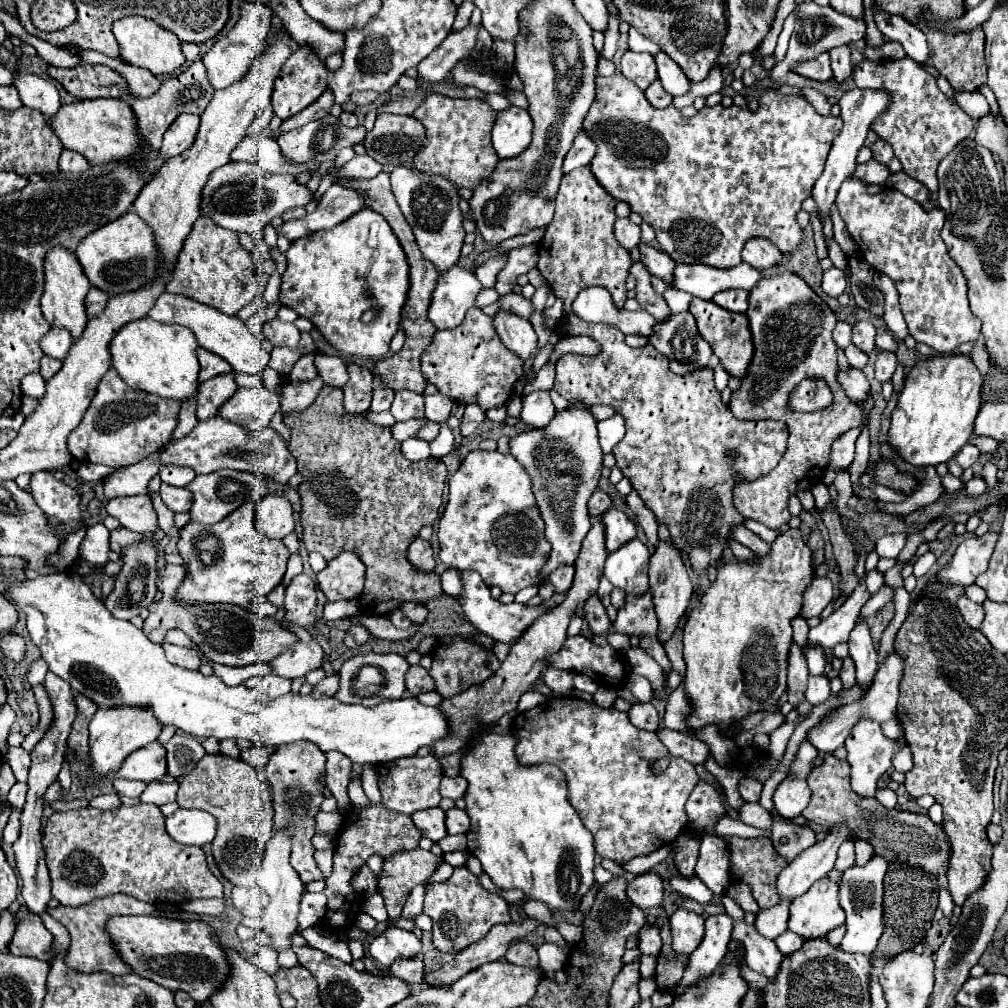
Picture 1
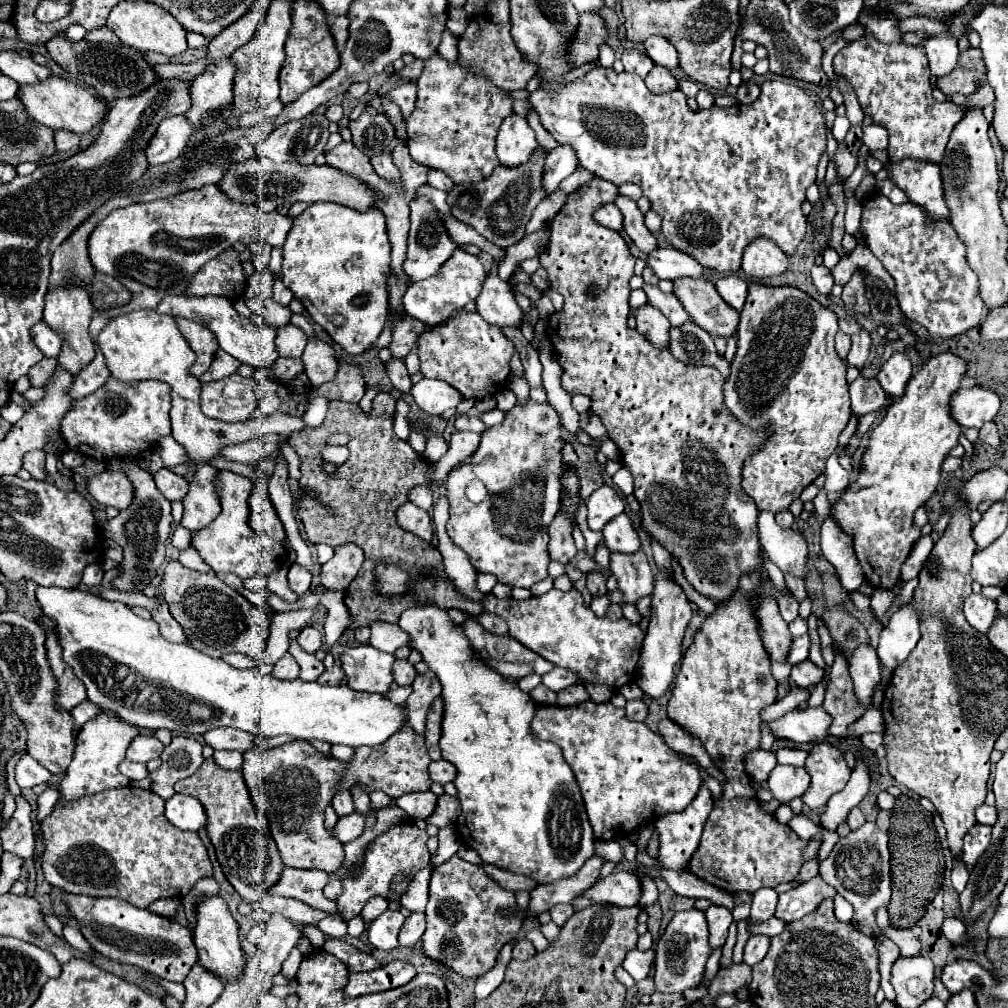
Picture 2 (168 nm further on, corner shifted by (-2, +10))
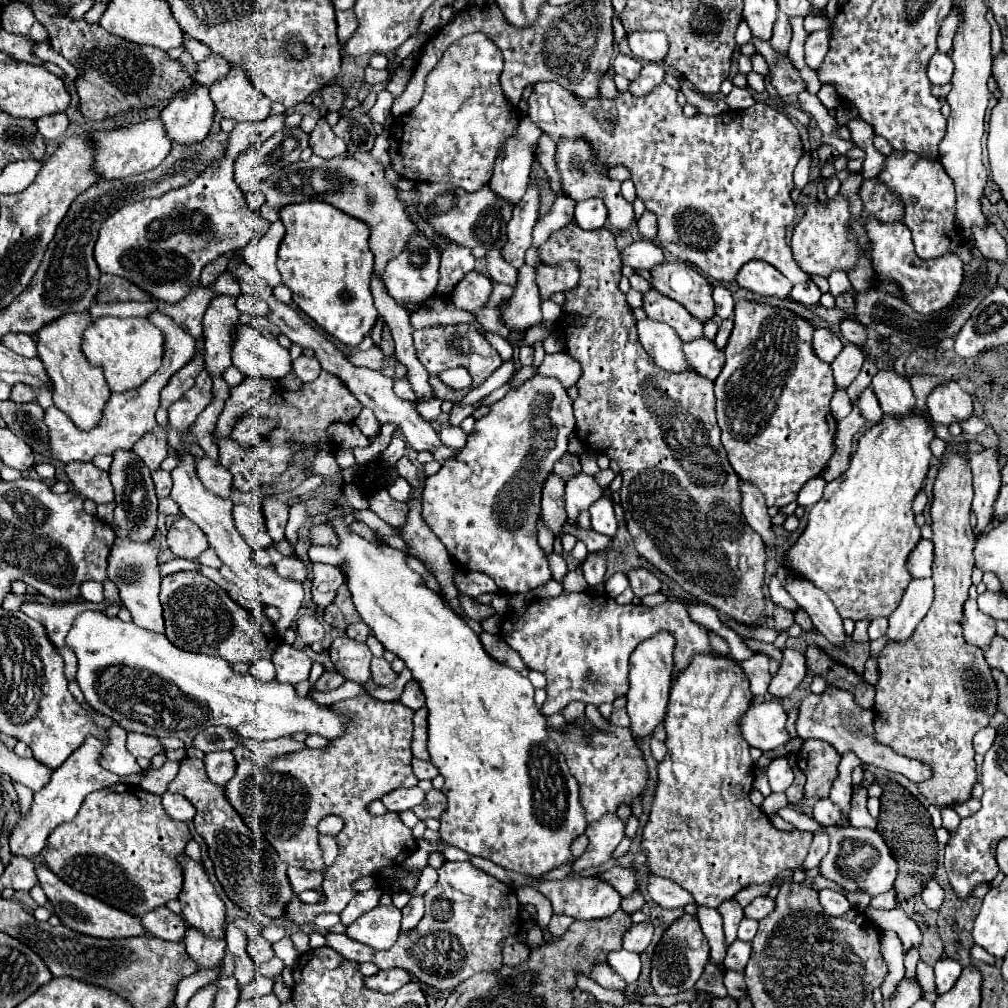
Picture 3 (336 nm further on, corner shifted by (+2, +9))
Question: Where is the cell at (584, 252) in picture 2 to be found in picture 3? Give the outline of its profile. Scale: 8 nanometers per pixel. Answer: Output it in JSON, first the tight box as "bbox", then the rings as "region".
{"bbox":[538,221,766,625],"region":[[[572,221],[560,231],[554,231],[550,235],[550,239],[538,247],[540,259],[546,265],[556,265],[564,259],[574,259],[580,267],[580,285],[572,291],[566,293],[566,305],[562,307],[564,311],[572,311],[578,313],[584,321],[582,327],[570,327],[564,325],[562,331],[566,335],[566,353],[572,355],[576,361],[580,361],[582,365],[582,377],[578,379],[578,399],[574,401],[574,417],[576,417],[576,435],[578,439],[586,445],[586,449],[596,451],[598,455],[606,455],[608,459],[614,459],[618,463],[618,467],[622,469],[622,489],[620,489],[620,505],[624,509],[624,517],[626,517],[626,525],[628,531],[634,539],[634,547],[636,551],[646,557],[654,567],[658,567],[662,573],[666,573],[670,579],[674,579],[684,591],[688,591],[690,595],[694,595],[698,601],[708,603],[710,607],[726,613],[728,617],[744,623],[744,625],[754,625],[760,619],[764,619],[764,607],[766,607],[766,599],[764,599],[764,591],[762,591],[762,583],[764,583],[764,561],[766,561],[766,551],[764,551],[764,541],[760,539],[760,535],[756,535],[756,531],[752,531],[752,527],[748,527],[748,523],[744,521],[744,515],[740,511],[740,489],[738,489],[738,475],[736,471],[732,471],[732,465],[726,459],[726,451],[720,443],[720,427],[716,425],[716,409],[714,409],[714,383],[704,379],[702,375],[698,375],[696,371],[684,371],[684,373],[668,373],[660,367],[656,367],[656,363],[652,361],[652,357],[644,351],[644,347],[640,347],[638,341],[638,333],[636,333],[636,317],[632,313],[632,309],[626,303],[626,295],[618,289],[618,281],[620,281],[620,269],[622,269],[622,261],[620,261],[620,251],[616,247],[616,239],[608,229],[596,229],[596,231],[584,231],[580,228],[576,221]]]}

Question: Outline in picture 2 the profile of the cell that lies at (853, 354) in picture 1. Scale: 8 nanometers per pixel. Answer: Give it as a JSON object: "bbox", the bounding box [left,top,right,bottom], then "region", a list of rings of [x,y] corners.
{"bbox":[836,332,852,358],"region":[[[838,332],[838,334],[836,334],[836,352],[838,352],[842,358],[846,358],[846,356],[848,356],[850,346],[852,346],[850,336],[848,336],[848,334],[844,334],[844,332]]]}

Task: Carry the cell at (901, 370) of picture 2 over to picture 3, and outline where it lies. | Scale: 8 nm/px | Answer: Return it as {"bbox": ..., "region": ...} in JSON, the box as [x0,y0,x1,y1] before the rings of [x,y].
{"bbox":[872,371,916,417],"region":[[[878,371],[872,379],[872,389],[884,415],[904,417],[916,411],[916,399],[908,379],[896,371]]]}

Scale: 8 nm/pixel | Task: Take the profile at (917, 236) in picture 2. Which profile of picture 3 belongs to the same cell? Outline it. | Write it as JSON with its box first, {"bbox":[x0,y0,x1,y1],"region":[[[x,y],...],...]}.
{"bbox":[868,219,962,315],"region":[[[876,219],[868,221],[868,235],[872,241],[872,259],[874,259],[874,269],[882,279],[890,279],[900,285],[906,303],[922,313],[930,315],[934,311],[940,311],[948,307],[960,289],[962,283],[962,261],[958,253],[944,255],[940,259],[930,259],[924,261],[916,255],[910,231],[904,223],[880,223]]]}

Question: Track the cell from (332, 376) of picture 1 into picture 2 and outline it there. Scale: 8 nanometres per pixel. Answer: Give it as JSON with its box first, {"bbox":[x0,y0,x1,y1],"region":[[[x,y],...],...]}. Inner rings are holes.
{"bbox":[302,338,338,390],"region":[[[310,338],[306,348],[304,348],[304,354],[302,354],[302,360],[304,360],[304,372],[308,376],[312,376],[312,384],[314,384],[314,390],[326,382],[326,380],[332,380],[336,376],[336,370],[338,370],[338,358],[336,358],[336,352],[330,344],[322,342],[320,338]],[[310,366],[320,366],[320,368],[310,368]],[[310,370],[318,370],[318,376],[316,372],[310,374]]]}

